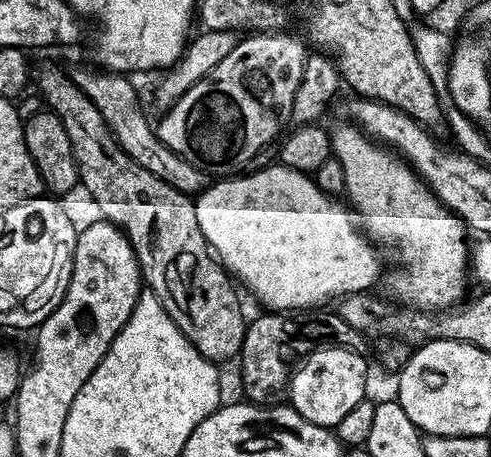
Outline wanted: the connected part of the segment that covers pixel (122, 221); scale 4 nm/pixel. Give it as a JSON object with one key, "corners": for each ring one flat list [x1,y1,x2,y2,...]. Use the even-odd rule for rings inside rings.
{"corners":[[44,68,36,74,36,84,49,111,57,114,67,131,68,140,72,146,73,158,78,165,79,185,86,190,94,200,101,219,123,228,130,239,138,260,138,265,143,271,145,285,149,291,156,294,161,306,167,311,176,326,186,338,192,341,194,348,205,360,221,364,242,351,244,334,248,323,247,317,242,317,242,306,236,292,237,287,228,271,222,266,221,261,213,256,212,250,197,221,195,199,189,194,176,190,175,187,161,182,160,178,151,174,135,164,128,165,112,175,112,168,100,162,102,148,114,148,115,140,110,135,99,108,90,98,74,84,73,79,56,68],[146,228,152,228,150,241,146,240]]}

